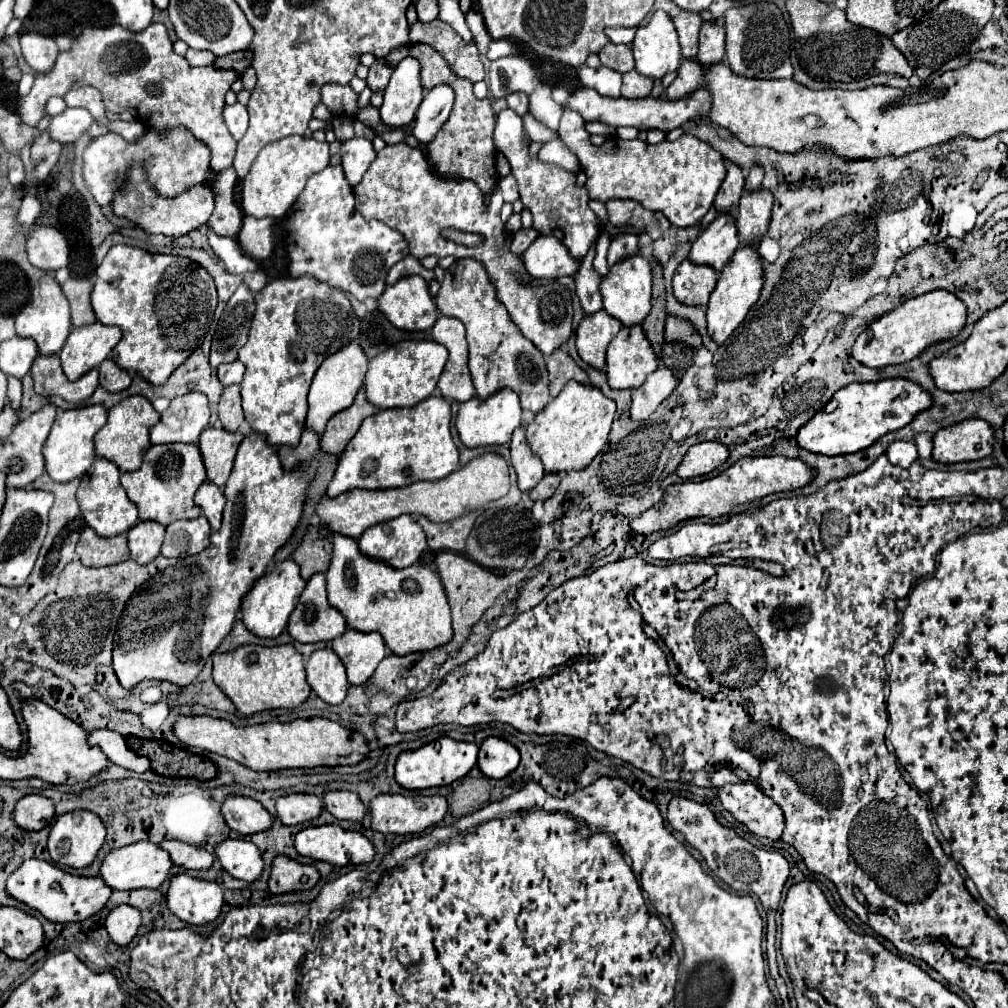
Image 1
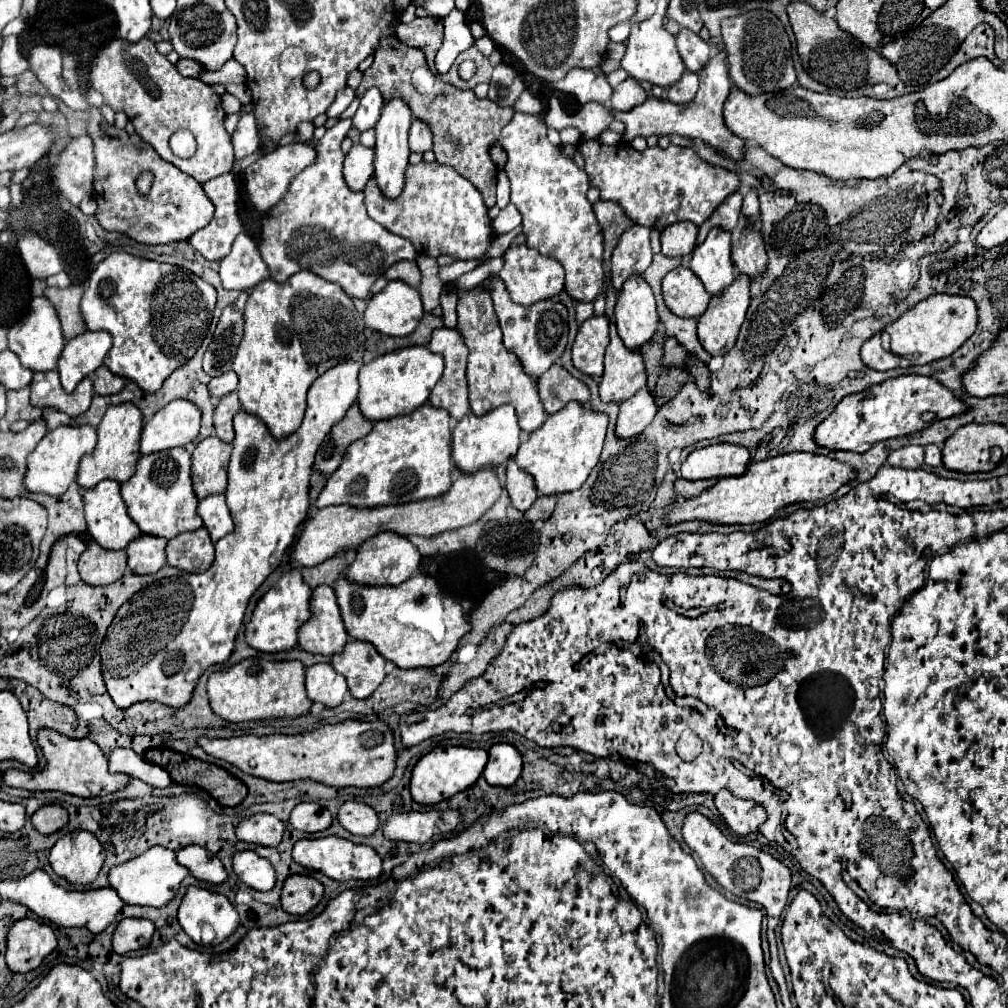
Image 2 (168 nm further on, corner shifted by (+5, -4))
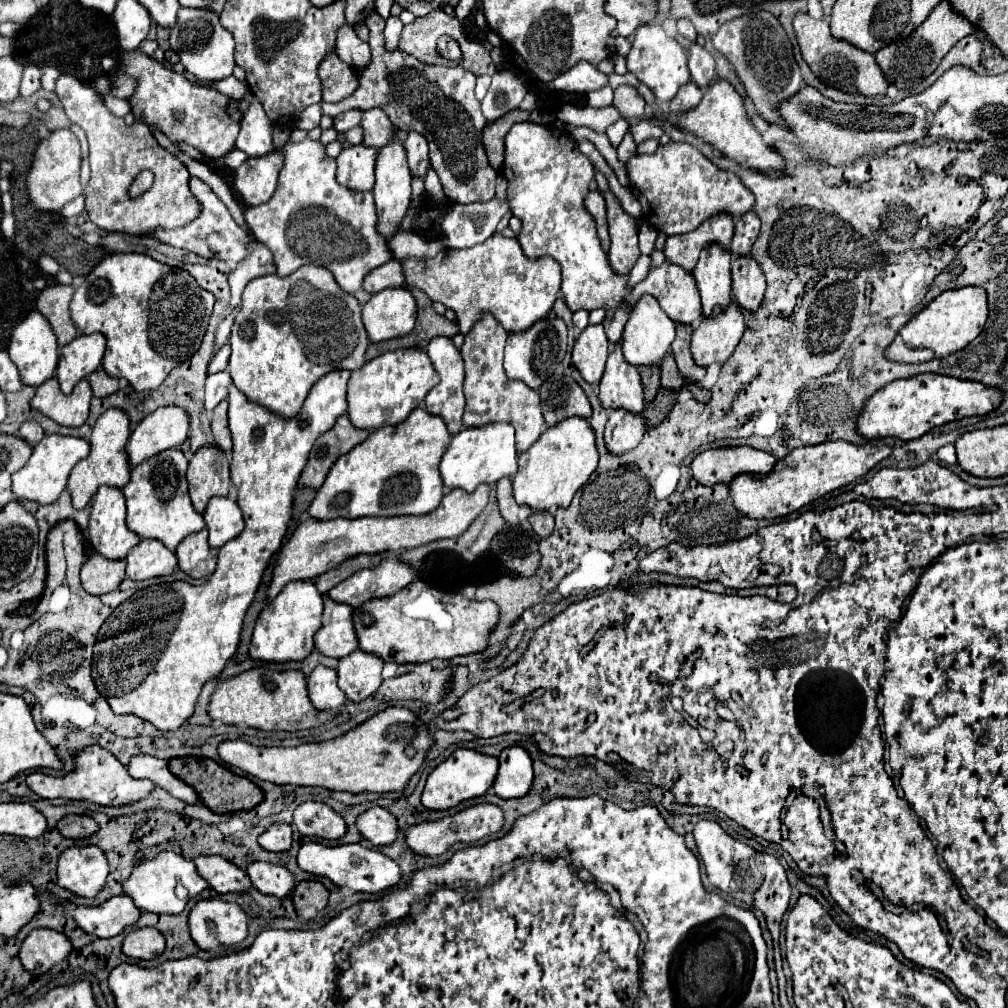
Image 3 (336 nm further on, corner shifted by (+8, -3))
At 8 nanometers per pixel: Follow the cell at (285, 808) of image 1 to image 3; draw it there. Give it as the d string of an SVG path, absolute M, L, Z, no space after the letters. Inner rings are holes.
M304 802L294 810L294 826L302 836L338 840L346 834L346 820L324 802Z

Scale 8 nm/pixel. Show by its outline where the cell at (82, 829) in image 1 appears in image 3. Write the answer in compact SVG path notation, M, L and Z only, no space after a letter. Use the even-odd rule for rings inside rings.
M98 846L68 848L58 860L58 884L76 896L94 898L108 876L108 860Z

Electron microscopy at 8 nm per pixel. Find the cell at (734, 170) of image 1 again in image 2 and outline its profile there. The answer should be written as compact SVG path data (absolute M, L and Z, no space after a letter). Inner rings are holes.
M735 191L735 193L731 193L717 209L715 209L715 213L699 227L699 237L697 237L697 243L701 243L705 237L707 237L707 233L709 233L709 229L713 229L713 227L723 227L723 229L727 229L727 231L731 231L735 225L737 225L737 221L739 221L739 213L741 213L741 193L739 191Z

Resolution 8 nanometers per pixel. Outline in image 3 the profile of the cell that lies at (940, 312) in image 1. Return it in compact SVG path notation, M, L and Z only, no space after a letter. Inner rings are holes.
M966 286L958 290L946 290L936 300L932 300L922 312L912 316L912 320L898 332L886 356L896 362L928 362L934 358L944 358L952 352L966 348L984 328L988 320L988 296L984 288Z

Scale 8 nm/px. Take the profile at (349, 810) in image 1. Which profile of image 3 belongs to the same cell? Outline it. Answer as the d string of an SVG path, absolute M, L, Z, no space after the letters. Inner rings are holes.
M372 806L358 816L358 828L374 846L390 846L398 838L396 816L382 806Z

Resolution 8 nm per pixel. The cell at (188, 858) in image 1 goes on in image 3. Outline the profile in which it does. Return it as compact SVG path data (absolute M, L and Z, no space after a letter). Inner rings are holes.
M198 856L194 864L218 894L248 892L252 888L248 874L222 856Z

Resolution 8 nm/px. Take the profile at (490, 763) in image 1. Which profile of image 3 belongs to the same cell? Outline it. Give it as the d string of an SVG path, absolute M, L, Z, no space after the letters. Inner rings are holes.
M512 746L506 748L498 760L500 760L500 772L492 790L504 800L526 796L534 780L532 760L528 752L520 746Z

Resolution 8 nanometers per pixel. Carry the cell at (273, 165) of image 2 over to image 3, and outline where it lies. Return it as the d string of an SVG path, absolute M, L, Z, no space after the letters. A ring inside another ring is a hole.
M276 152L264 158L248 158L240 168L236 168L234 188L248 206L264 204L272 196L276 190L280 164L282 156Z

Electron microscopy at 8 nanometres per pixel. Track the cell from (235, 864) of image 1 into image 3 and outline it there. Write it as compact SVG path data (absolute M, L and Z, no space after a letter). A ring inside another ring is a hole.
M250 864L248 866L248 876L252 880L252 886L260 890L262 894L276 896L276 898L290 898L290 894L296 888L296 876L278 864Z

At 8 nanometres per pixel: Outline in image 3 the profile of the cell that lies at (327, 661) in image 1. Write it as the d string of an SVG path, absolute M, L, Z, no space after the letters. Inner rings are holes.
M326 666L314 668L308 676L308 694L316 710L338 710L346 704L346 694L336 684L336 670Z

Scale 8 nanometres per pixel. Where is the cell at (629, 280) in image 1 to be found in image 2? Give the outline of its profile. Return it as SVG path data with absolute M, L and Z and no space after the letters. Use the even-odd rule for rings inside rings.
M641 275L629 277L623 283L623 289L617 291L613 311L619 337L629 349L639 349L655 335L659 325L655 297Z

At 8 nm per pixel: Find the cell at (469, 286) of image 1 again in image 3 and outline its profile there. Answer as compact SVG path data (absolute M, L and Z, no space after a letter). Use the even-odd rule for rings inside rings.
M484 314L484 318L476 324L476 328L472 328L472 332L464 340L464 346L462 346L462 358L466 366L464 426L478 428L478 426L492 424L492 422L508 422L516 428L516 450L518 454L522 454L544 434L546 424L542 418L538 392L532 392L532 388L516 380L508 380L502 368L506 338L508 334L494 320L494 316Z

